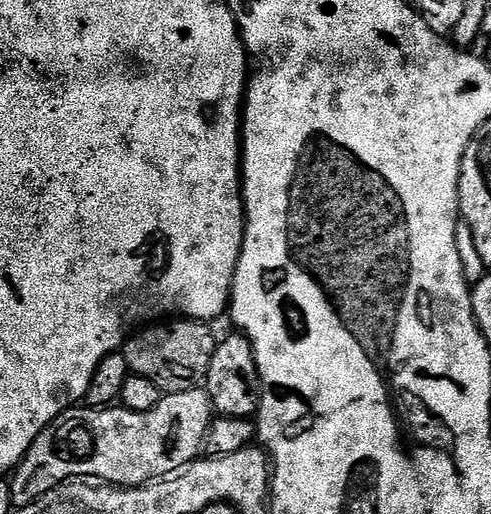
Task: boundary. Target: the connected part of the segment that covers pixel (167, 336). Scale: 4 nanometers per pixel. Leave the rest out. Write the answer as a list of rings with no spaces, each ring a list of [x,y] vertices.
[[[177,317],[138,330],[126,339],[123,348],[130,372],[139,377],[147,377],[147,381],[155,381],[155,385],[159,385],[166,396],[200,388],[205,382],[211,357],[219,342],[218,336],[213,336],[209,327],[212,326],[200,319]]]

